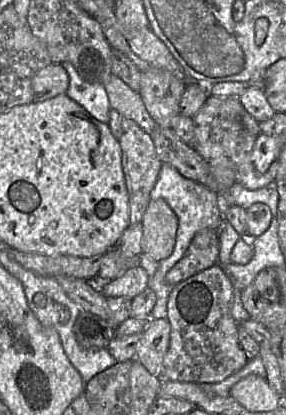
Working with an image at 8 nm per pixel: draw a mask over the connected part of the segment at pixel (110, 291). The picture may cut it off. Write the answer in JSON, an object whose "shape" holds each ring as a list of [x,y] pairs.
{"shape":[[[135,266],[120,277],[107,281],[100,288],[100,292],[105,298],[127,297],[132,299],[148,287],[149,280],[146,271],[140,266]]]}

